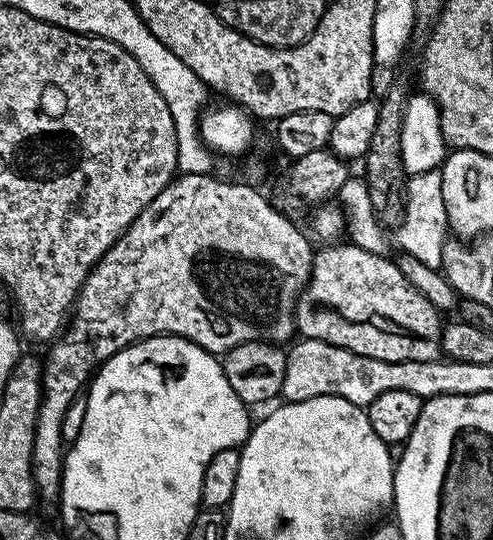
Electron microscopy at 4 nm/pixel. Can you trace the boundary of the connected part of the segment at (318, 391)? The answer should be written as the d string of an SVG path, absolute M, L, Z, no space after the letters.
M301 338L287 350L282 395L290 403L311 400L312 397L338 395L352 401L353 404L367 407L380 392L404 388L427 399L437 395L434 391L430 391L430 367L446 367L446 383L454 383L454 379L450 379L450 364L462 367L462 371L466 371L466 367L471 363L447 359L432 362L382 362L378 358L364 357L346 351L343 347L333 347L330 343L316 338Z

